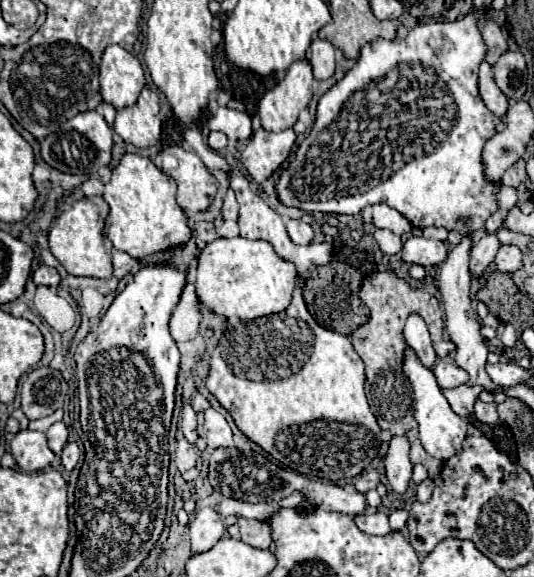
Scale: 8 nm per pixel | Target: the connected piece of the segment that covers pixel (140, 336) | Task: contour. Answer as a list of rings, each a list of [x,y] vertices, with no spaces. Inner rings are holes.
[[[158,263],[142,267],[132,281],[116,295],[110,309],[102,317],[96,337],[84,337],[84,341],[76,349],[76,371],[78,379],[84,379],[84,371],[88,371],[88,359],[96,355],[96,351],[104,351],[104,347],[132,347],[132,351],[140,351],[140,355],[148,355],[152,359],[152,367],[156,367],[156,375],[160,375],[160,387],[164,387],[164,415],[172,415],[174,409],[174,389],[180,353],[168,331],[170,313],[176,307],[180,293],[186,285],[186,271],[176,267],[174,263]]]

